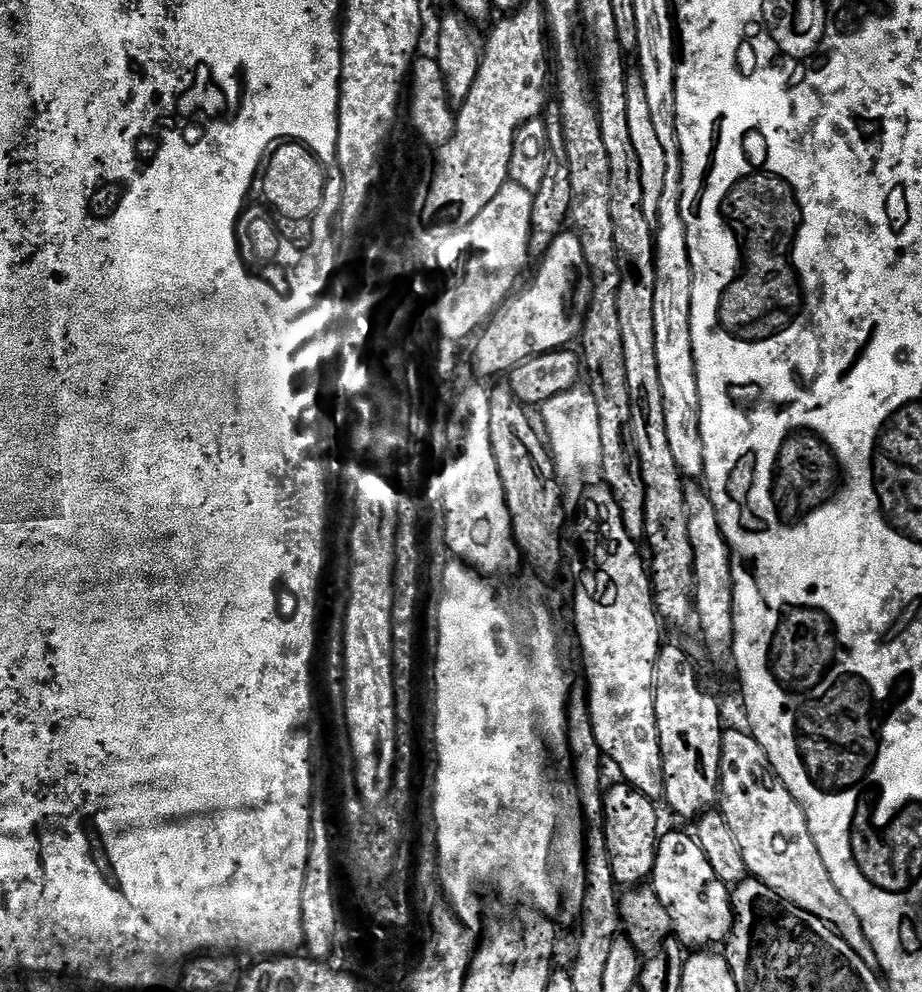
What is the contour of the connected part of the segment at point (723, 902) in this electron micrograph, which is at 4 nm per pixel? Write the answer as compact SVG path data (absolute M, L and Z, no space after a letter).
M665 831L658 839L655 854L655 870L650 880L659 901L670 914L673 933L683 945L690 948L706 948L714 942L723 943L732 930L733 910L729 885L724 884L711 869L706 854L691 833Z

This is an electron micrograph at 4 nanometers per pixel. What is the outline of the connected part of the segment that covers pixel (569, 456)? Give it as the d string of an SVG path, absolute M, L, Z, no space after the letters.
M577 386L568 392L560 393L550 398L542 405L544 411L544 428L547 443L556 466L557 473L576 476L579 472L599 469L602 462L602 438L598 438L598 406L594 402L591 391L587 387Z

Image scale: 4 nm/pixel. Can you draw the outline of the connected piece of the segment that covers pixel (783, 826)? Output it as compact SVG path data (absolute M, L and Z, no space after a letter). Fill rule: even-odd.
M729 727L722 738L718 810L726 818L726 822L730 822L730 830L734 830L734 838L742 850L742 858L746 858L749 873L770 890L801 908L813 921L821 920L822 923L829 924L833 928L831 931L841 936L845 945L857 952L855 955L859 959L870 966L875 965L876 955L866 938L862 922L858 914L854 914L850 902L842 898L838 886L834 886L834 878L830 878L830 870L826 870L826 862L822 862L822 854L818 854L818 846L810 834L810 826L806 822L806 814L800 809L800 803L777 778L770 758L766 758L766 750L762 750L760 743L752 737L751 731L741 728Z

